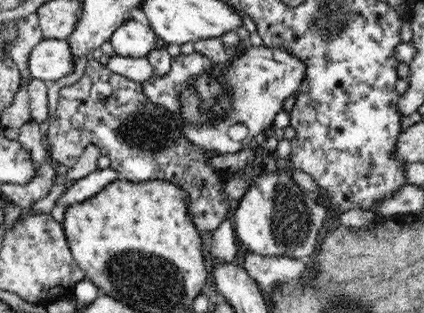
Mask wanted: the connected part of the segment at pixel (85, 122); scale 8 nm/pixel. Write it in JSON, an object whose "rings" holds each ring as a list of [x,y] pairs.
{"rings":[[[89,57],[81,78],[72,85],[62,87],[59,91],[56,114],[48,126],[47,144],[50,145],[48,154],[53,162],[71,168],[77,163],[79,156],[83,155],[87,145],[95,145],[100,149],[100,155],[106,155],[111,159],[110,167],[129,181],[163,180],[182,187],[188,197],[188,214],[196,229],[200,233],[212,232],[225,218],[233,218],[233,201],[227,199],[222,192],[222,183],[231,176],[205,165],[205,154],[211,156],[213,153],[191,144],[185,138],[183,132],[185,126],[186,124],[181,122],[181,118],[175,114],[175,111],[170,113],[162,107],[155,107],[146,99],[139,82],[117,75],[107,65]]]}

